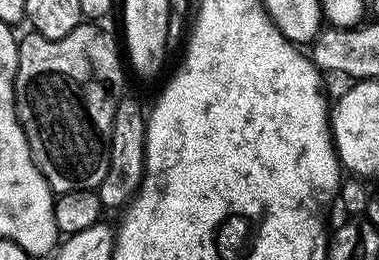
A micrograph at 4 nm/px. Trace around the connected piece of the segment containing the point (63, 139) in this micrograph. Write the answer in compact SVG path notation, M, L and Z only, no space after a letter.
M92 21L81 22L79 27L61 39L27 34L21 34L18 39L20 52L16 70L16 116L30 145L34 165L38 165L42 177L46 177L53 192L70 193L99 188L102 177L106 177L114 113L122 95L120 86L124 83L125 64L122 62L117 36L115 39L115 34L103 31Z

